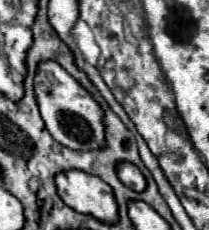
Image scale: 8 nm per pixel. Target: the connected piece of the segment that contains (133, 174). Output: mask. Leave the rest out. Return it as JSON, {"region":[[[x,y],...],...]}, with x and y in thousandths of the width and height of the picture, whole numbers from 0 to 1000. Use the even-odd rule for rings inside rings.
{"region":[[[569,700],[560,709],[560,761],[569,761],[569,778],[608,804],[608,813],[627,813],[636,830],[684,830],[694,822],[694,770],[675,761],[675,743],[636,717],[636,709],[617,709],[617,700]]]}

